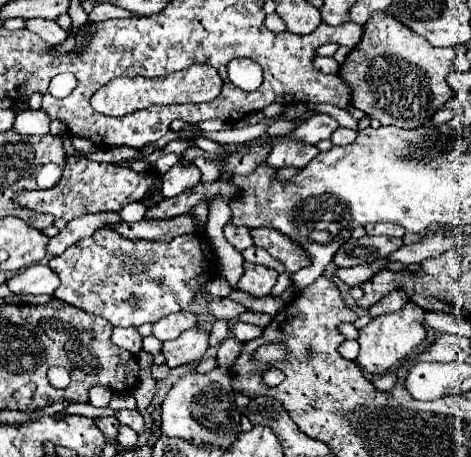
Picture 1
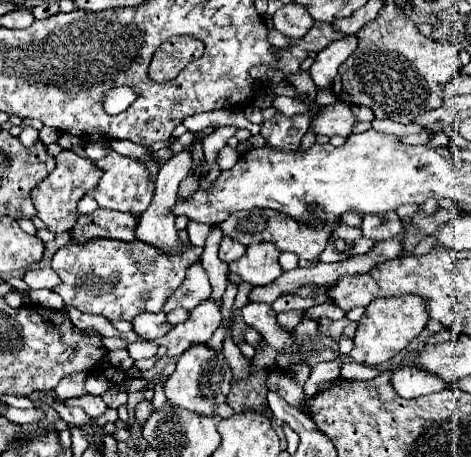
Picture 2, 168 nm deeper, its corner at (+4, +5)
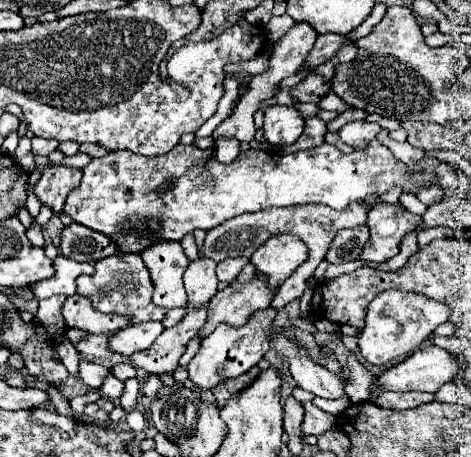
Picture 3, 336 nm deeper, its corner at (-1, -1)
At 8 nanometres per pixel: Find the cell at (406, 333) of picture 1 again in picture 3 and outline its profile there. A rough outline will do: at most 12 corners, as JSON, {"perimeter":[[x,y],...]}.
{"perimeter":[[383,291],[359,333],[373,365],[411,355],[449,319],[425,295]]}

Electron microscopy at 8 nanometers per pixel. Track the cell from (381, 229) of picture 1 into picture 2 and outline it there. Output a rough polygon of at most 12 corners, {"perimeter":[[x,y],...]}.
{"perimeter":[[396,213],[366,215],[362,233],[384,241],[402,231]]}

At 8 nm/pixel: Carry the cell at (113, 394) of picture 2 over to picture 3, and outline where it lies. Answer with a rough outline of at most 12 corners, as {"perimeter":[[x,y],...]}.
{"perimeter":[[109,373],[101,385],[107,399],[123,395],[123,381]]}

